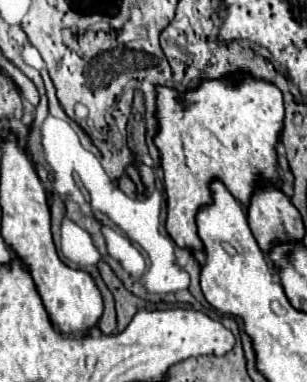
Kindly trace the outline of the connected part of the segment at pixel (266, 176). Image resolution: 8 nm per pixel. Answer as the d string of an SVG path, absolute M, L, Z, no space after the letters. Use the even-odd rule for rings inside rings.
M243 74L241 80L225 78L225 80L205 80L197 90L189 90L179 100L177 90L159 86L157 88L157 118L159 118L159 134L155 144L161 152L161 166L165 172L165 190L167 190L167 232L175 240L179 248L203 252L203 244L197 236L195 216L207 204L211 204L211 182L219 180L227 186L227 190L247 208L251 196L259 190L259 186L283 188L279 170L277 170L277 142L283 130L283 98L277 86L255 80L249 74Z

